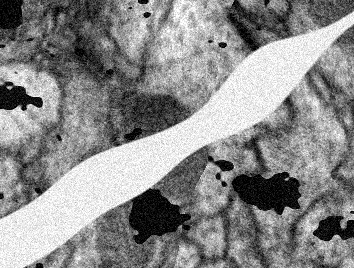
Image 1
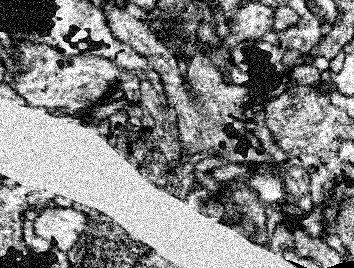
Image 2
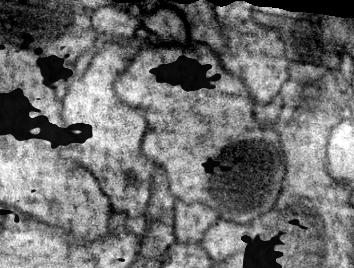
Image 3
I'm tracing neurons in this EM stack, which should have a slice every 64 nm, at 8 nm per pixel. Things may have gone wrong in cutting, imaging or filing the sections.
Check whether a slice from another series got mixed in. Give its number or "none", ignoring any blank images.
2

